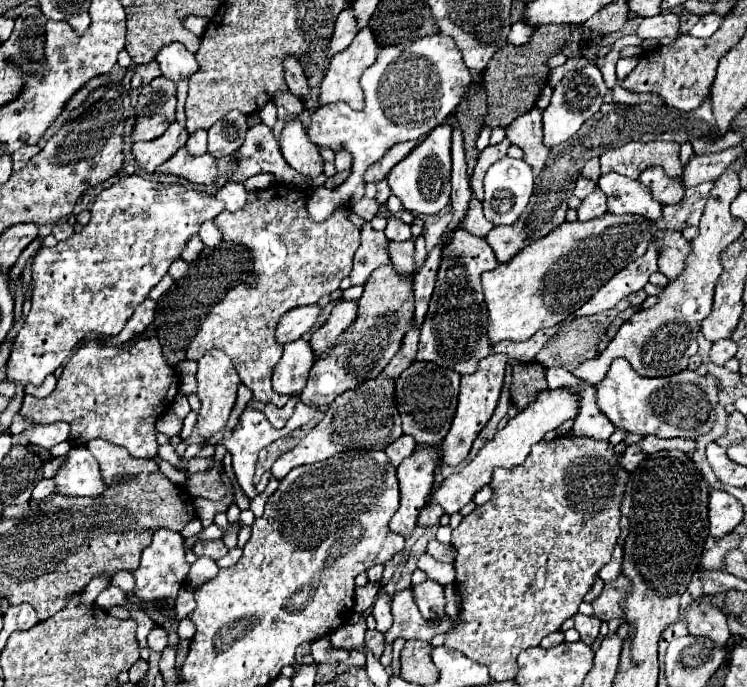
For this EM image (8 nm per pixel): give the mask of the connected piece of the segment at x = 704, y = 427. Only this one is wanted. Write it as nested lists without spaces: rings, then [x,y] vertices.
[[[614,359],[602,383],[596,385],[596,403],[614,427],[628,433],[656,435],[662,439],[694,439],[708,433],[712,423],[716,421],[716,395],[716,381],[710,375],[700,377],[694,371],[682,371],[672,377],[648,379],[638,375],[626,359]]]

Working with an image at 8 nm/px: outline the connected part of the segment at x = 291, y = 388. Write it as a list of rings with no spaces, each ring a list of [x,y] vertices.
[[[298,339],[284,345],[284,355],[272,373],[272,389],[276,393],[292,395],[304,389],[308,371],[314,365],[314,351],[308,341]]]

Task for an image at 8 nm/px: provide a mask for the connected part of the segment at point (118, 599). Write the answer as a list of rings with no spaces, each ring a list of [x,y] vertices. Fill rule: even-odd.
[[[112,585],[98,595],[96,605],[98,605],[98,607],[104,607],[106,611],[108,611],[110,607],[114,607],[114,605],[122,605],[122,607],[124,607],[124,605],[130,605],[130,607],[136,607],[136,609],[138,609],[136,603],[130,603],[130,601],[126,599],[126,593],[124,593],[122,589],[112,587]]]

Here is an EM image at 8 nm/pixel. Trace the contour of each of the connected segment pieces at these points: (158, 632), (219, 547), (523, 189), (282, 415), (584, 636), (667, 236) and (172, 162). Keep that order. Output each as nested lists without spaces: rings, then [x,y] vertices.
[[[154,625],[152,627],[152,631],[148,633],[148,647],[152,649],[152,651],[158,651],[158,653],[162,653],[164,649],[166,649],[166,645],[168,645],[168,633],[166,633],[166,629],[162,627],[162,625]]]
[[[216,539],[216,541],[198,541],[192,549],[198,557],[210,557],[214,561],[218,561],[220,557],[224,557],[228,553],[228,547],[224,545],[222,539]]]
[[[504,155],[502,159],[498,159],[486,173],[484,177],[484,215],[488,221],[492,221],[494,225],[512,225],[526,209],[528,199],[532,195],[534,189],[534,177],[532,177],[532,169],[528,163],[524,163],[524,159],[512,159],[508,155]]]
[[[292,395],[292,397],[288,399],[288,403],[286,403],[284,409],[278,409],[278,407],[274,407],[274,405],[266,405],[264,415],[266,415],[268,421],[272,423],[272,427],[284,427],[286,421],[292,417],[296,403],[298,403],[298,395]]]
[[[576,613],[572,619],[574,619],[574,629],[580,633],[580,641],[586,645],[592,645],[592,641],[598,637],[600,621],[594,617],[580,615],[580,613]]]
[[[658,231],[654,233],[658,245],[658,269],[666,277],[674,279],[684,267],[684,255],[688,253],[688,241],[680,231]]]
[[[182,147],[178,149],[166,163],[162,163],[156,171],[156,175],[168,173],[182,179],[188,179],[192,183],[214,183],[216,181],[216,159],[212,155],[188,155],[188,151]]]

